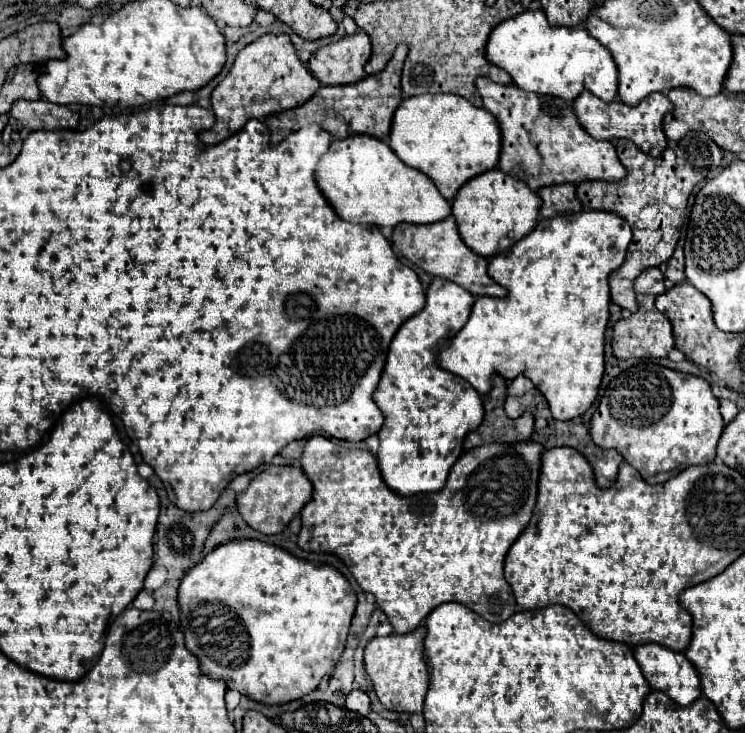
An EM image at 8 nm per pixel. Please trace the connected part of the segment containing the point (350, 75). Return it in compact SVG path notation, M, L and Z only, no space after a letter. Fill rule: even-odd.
M358 29L350 37L320 47L308 65L322 85L350 85L366 77L364 65L370 59L370 49L370 37Z

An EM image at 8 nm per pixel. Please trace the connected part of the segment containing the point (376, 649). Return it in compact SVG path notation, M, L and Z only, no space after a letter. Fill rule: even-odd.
M420 625L418 629L406 635L388 635L374 637L368 641L364 649L364 667L368 679L374 683L376 697L390 711L400 713L422 713L424 697L428 691L428 669L424 663L424 633L426 629Z

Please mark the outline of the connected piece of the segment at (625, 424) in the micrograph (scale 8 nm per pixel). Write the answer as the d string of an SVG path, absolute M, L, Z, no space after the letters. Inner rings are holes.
M644 361L610 381L590 421L594 443L618 451L646 483L664 483L690 465L712 463L722 429L724 419L708 381Z

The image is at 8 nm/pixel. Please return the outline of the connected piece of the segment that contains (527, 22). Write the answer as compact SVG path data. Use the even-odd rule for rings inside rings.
M524 11L496 25L486 41L486 59L504 69L524 91L574 101L588 89L606 103L614 101L618 93L616 63L608 49L584 27L550 27L542 11Z

